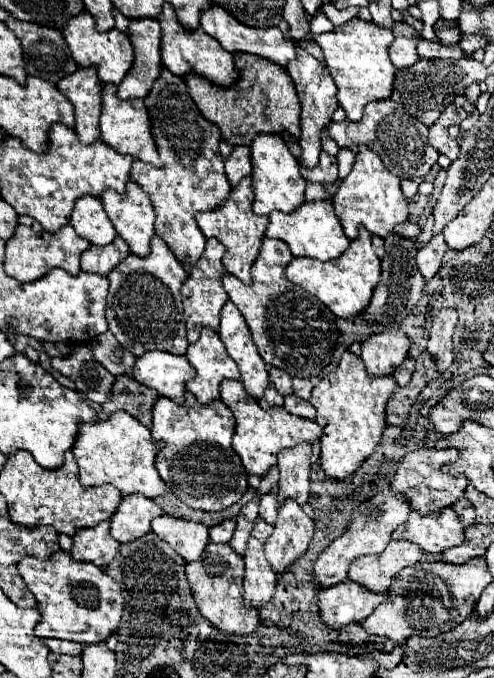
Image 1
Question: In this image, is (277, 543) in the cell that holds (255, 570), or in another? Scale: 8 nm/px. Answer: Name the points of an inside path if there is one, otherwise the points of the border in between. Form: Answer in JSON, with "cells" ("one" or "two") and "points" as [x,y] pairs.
{"cells":"two","points":[[273,525],[273,532],[270,534],[270,537],[266,540],[264,552],[266,560],[270,563],[271,569],[274,570],[274,572],[277,574]]}

